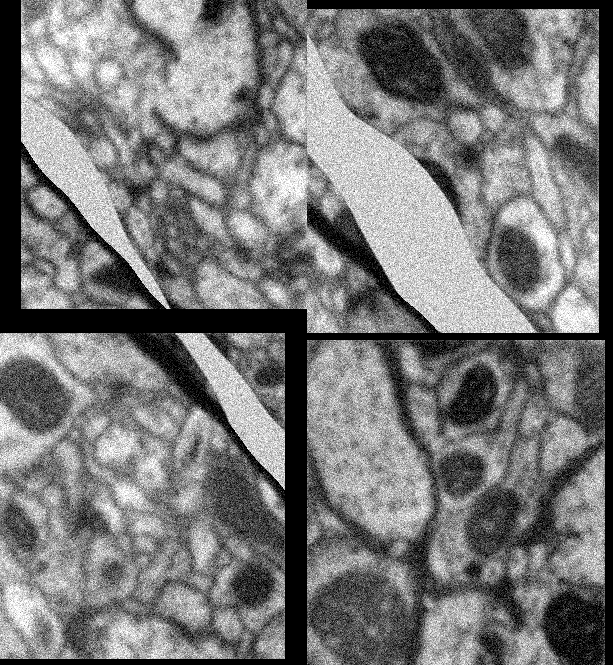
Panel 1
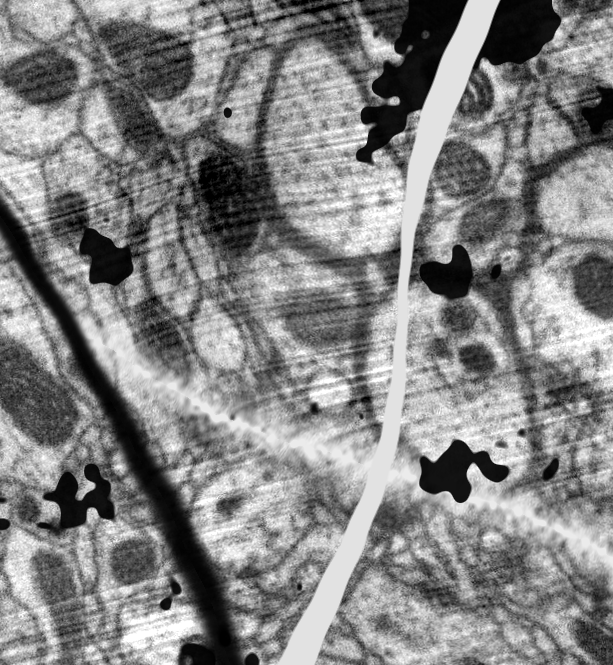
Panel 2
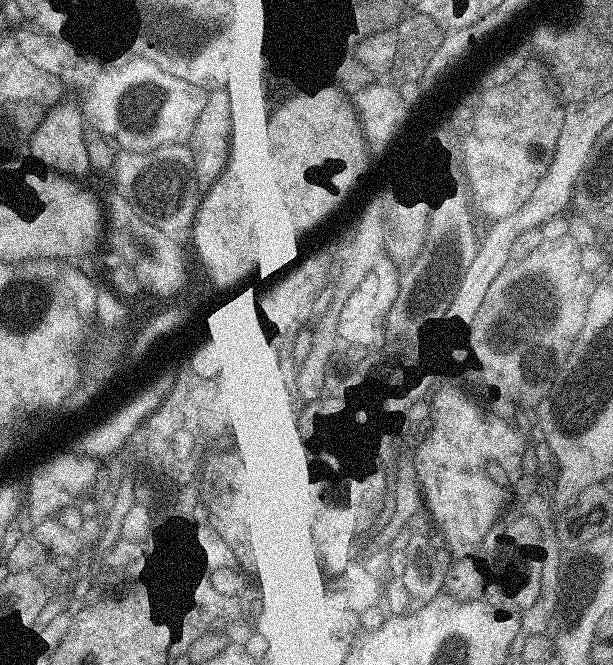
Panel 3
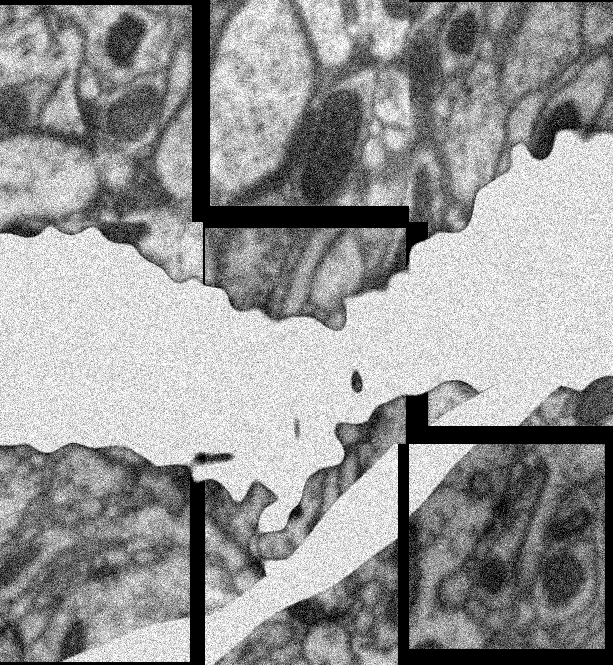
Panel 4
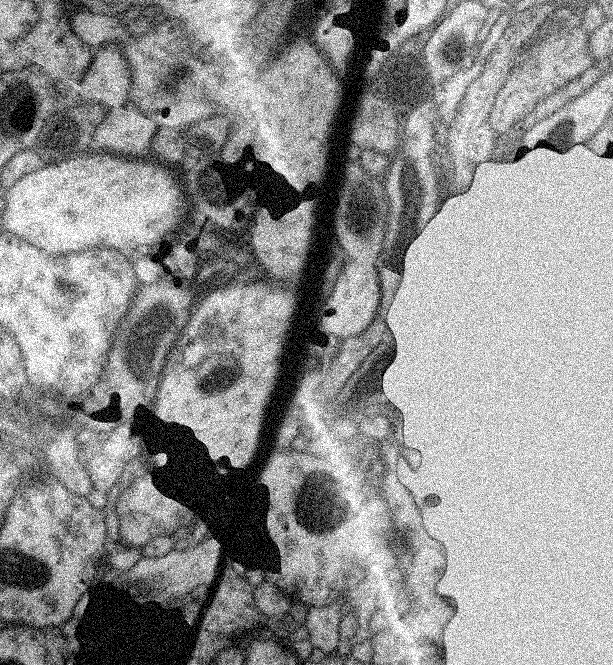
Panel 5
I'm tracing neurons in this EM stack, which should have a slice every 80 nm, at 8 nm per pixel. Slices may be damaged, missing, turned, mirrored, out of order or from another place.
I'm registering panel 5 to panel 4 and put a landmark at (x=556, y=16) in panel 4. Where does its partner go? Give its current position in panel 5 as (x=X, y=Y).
(x=552, y=41)

